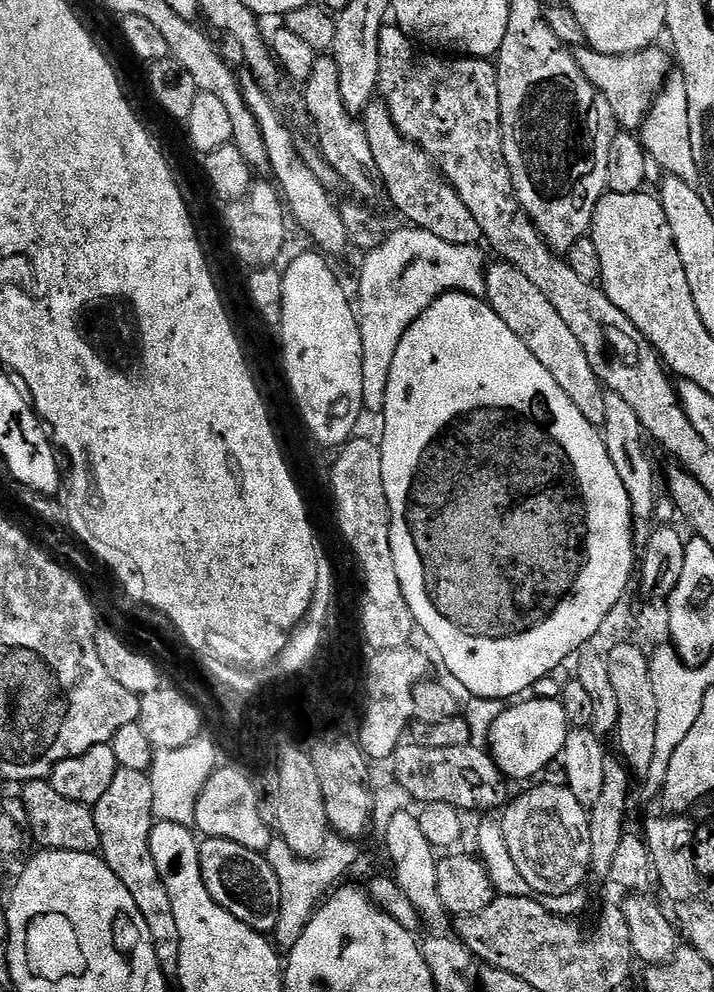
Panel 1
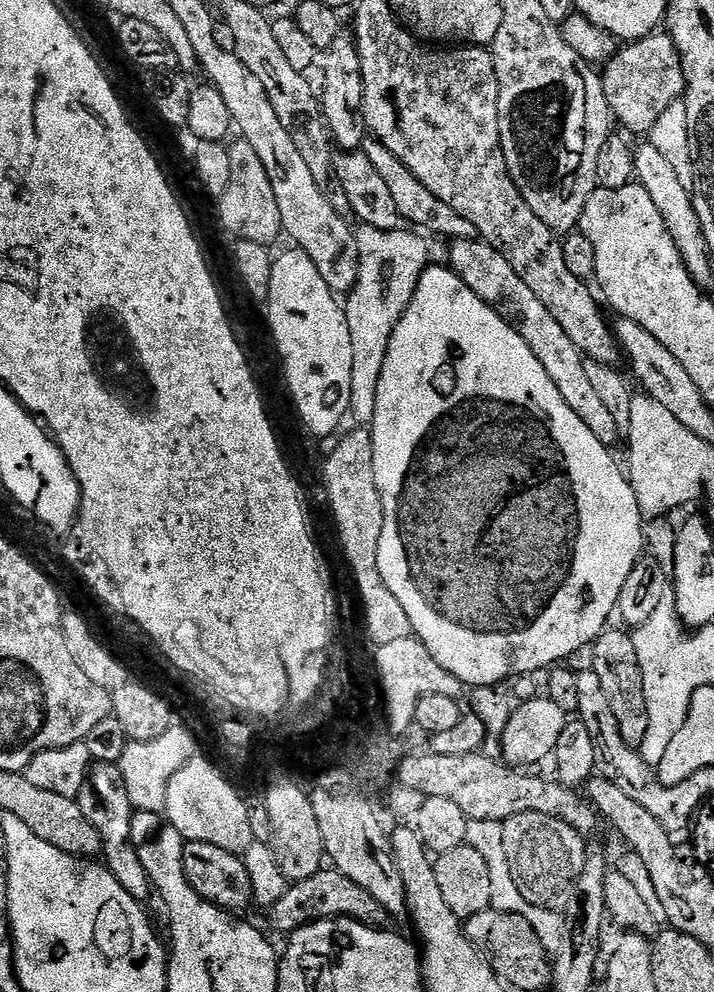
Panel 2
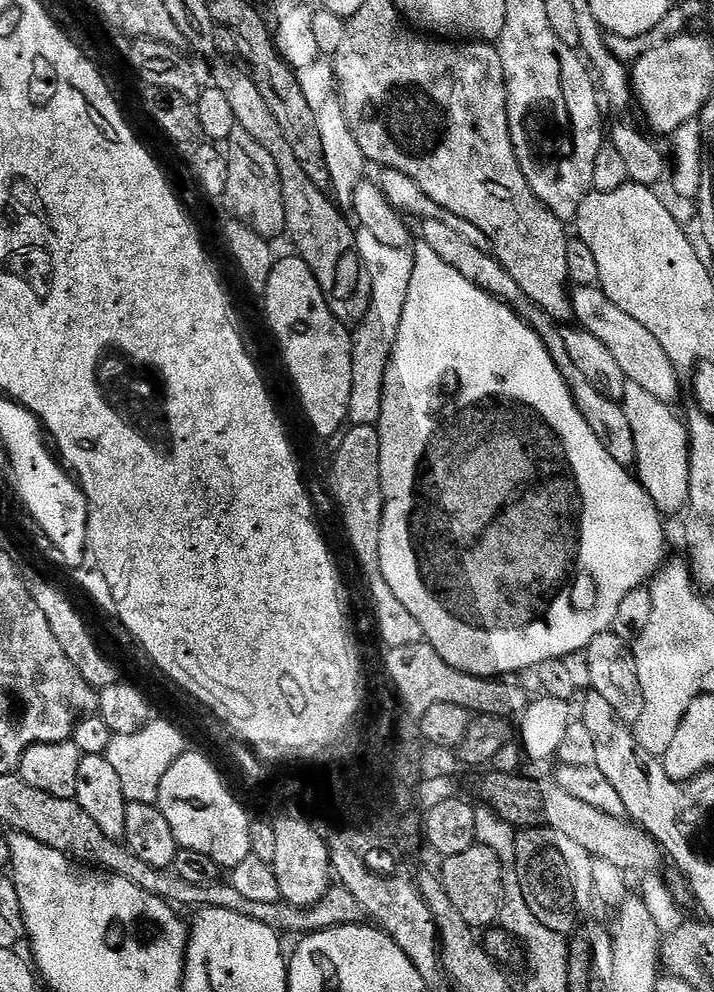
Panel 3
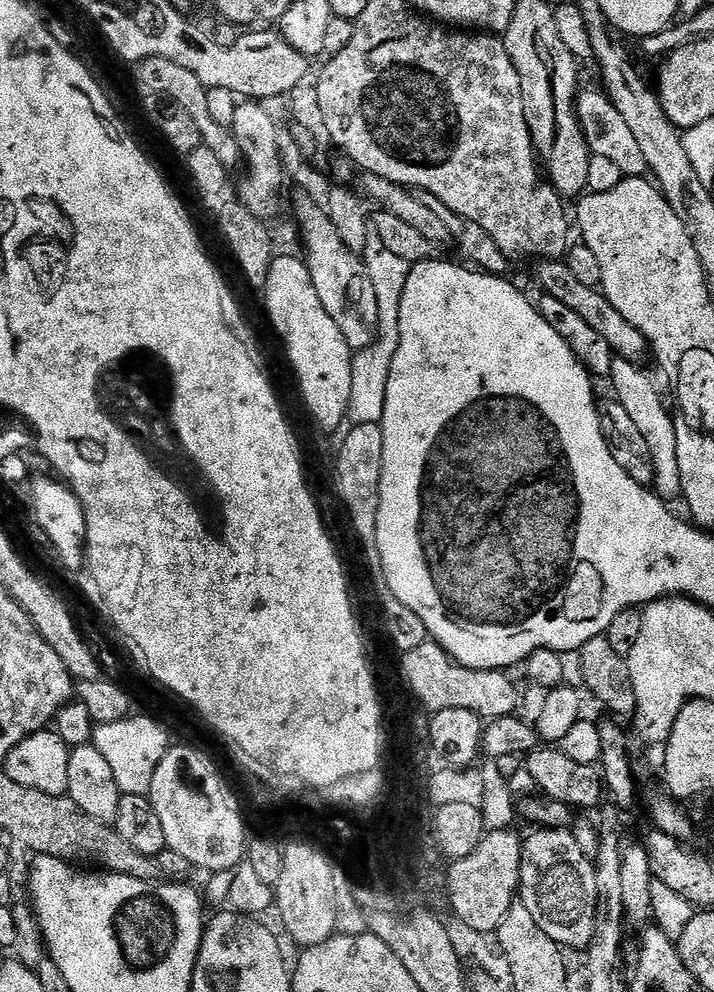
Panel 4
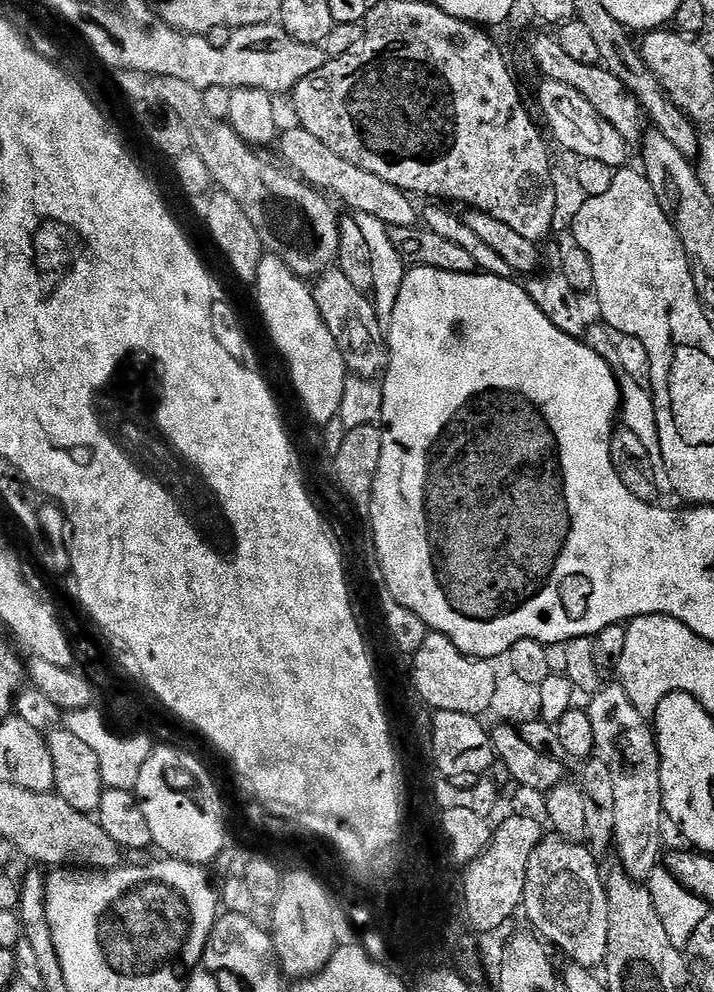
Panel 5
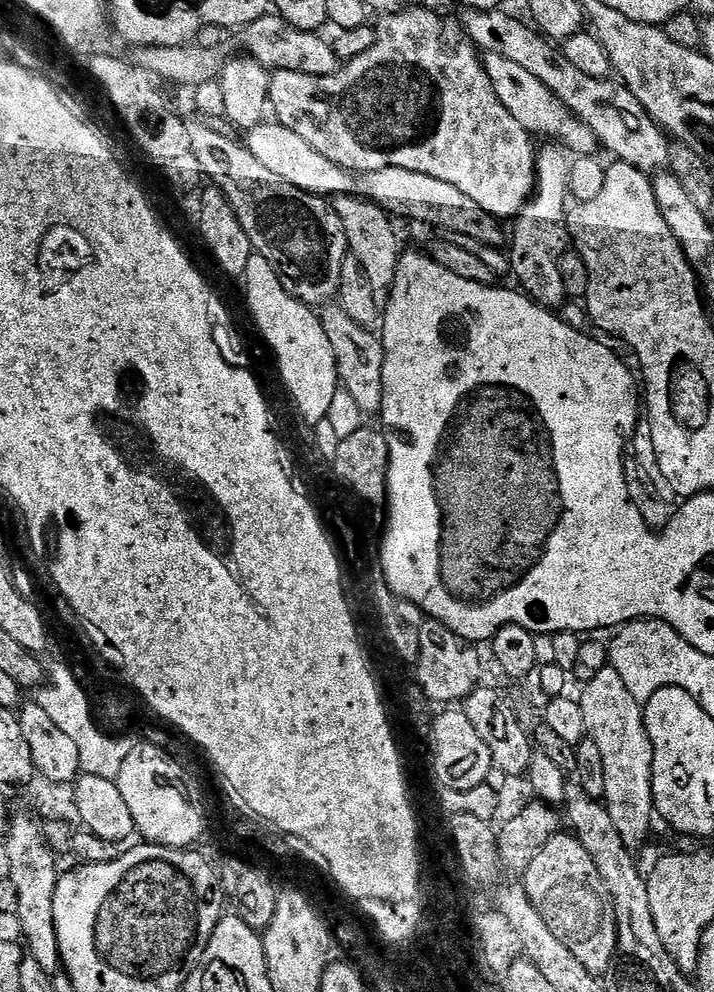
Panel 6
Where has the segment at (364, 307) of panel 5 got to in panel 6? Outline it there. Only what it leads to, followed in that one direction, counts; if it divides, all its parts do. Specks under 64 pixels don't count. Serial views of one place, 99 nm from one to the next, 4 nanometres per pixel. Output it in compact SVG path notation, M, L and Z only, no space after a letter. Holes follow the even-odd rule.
M341 306L325 307L319 313L319 318L326 330L326 338L330 338L330 346L334 346L334 358L343 391L358 402L361 412L379 413L384 406L384 345L381 337L354 322Z

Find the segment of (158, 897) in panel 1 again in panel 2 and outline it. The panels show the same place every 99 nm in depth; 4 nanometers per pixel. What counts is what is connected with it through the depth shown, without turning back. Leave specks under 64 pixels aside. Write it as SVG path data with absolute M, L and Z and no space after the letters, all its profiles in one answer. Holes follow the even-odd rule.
M101 763L91 773L90 787L82 796L82 807L85 814L90 818L94 830L98 830L98 834L102 838L104 843L102 856L106 861L106 867L112 871L114 878L118 878L118 882L135 900L147 901L147 896L152 896L154 892L152 880L146 874L146 866L142 866L136 848L132 844L134 809L126 788L126 782L115 763Z

